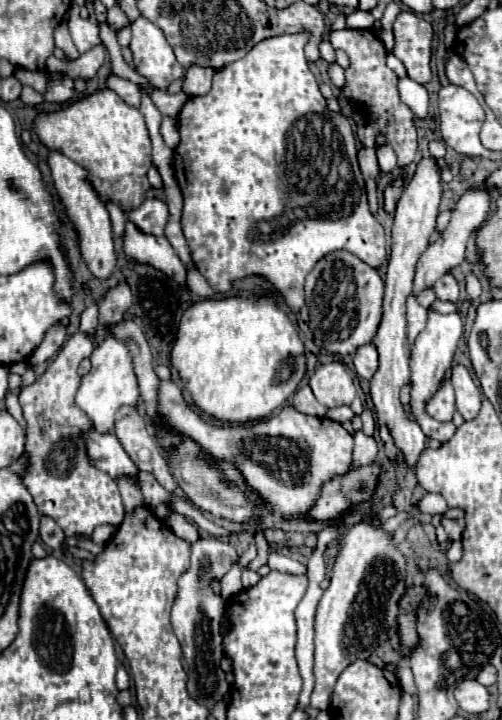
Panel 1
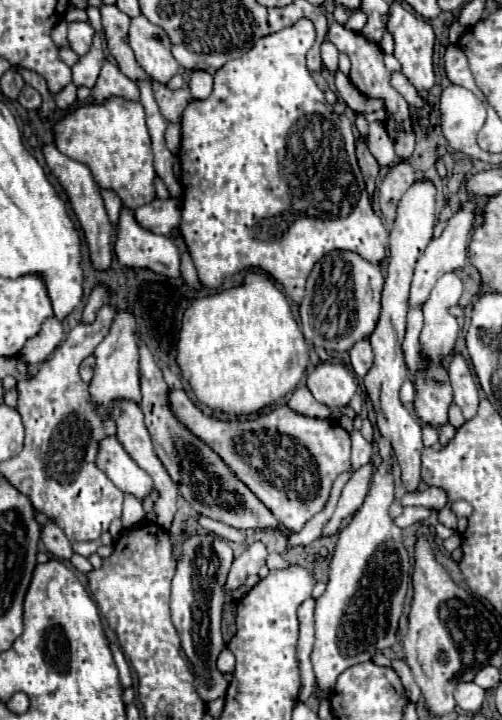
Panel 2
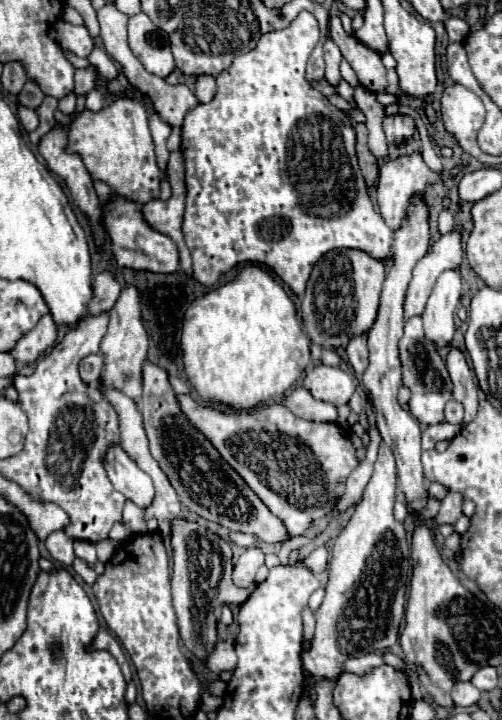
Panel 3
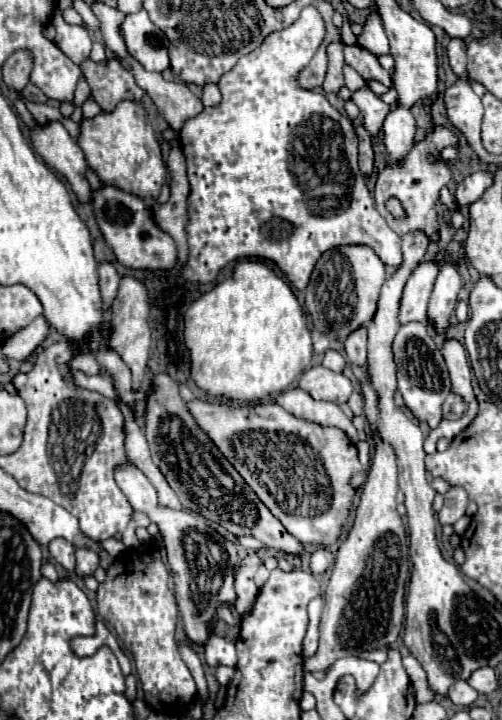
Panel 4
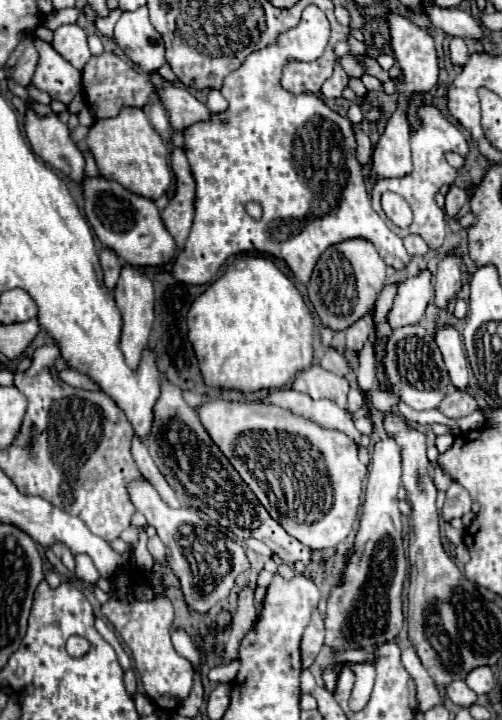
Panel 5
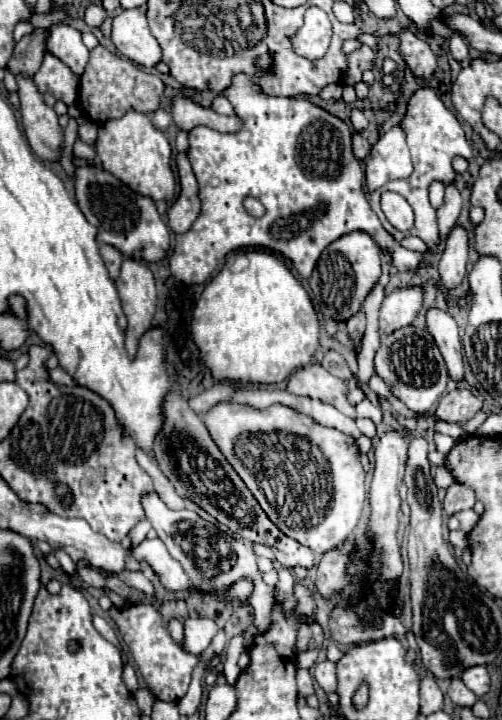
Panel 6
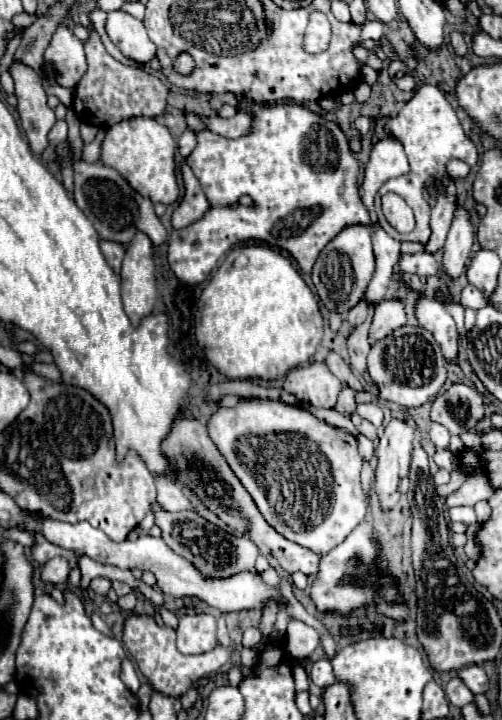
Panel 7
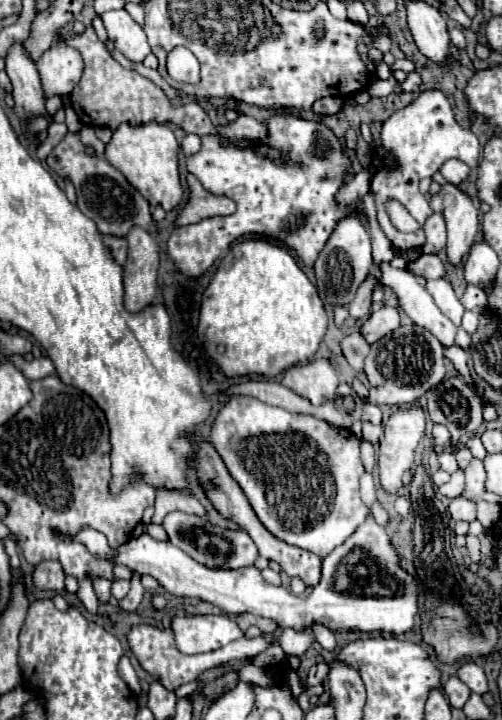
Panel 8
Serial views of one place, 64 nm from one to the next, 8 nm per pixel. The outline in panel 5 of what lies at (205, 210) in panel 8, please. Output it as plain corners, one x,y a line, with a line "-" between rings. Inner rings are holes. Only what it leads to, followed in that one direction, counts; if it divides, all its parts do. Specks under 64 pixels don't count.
182,148
172,150
170,164
172,164
172,172
176,176
176,192
160,216
164,220
164,226
168,228
172,238
176,240
178,250
182,250
184,242
188,238
188,232
192,228
196,184
190,174
190,166
188,166
188,160
186,160

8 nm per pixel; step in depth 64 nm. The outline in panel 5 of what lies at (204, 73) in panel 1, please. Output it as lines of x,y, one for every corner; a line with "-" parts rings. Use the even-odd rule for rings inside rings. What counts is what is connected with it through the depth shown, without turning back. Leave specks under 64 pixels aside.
210,90
210,92
208,92
206,106
211,112
218,113
228,108
228,102
222,98
222,94
218,92
218,90

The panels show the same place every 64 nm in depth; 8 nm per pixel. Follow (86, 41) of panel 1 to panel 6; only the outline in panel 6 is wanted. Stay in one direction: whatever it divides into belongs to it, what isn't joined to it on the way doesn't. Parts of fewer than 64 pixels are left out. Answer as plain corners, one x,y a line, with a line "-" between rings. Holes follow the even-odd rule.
60,24
50,30
50,38
46,42
48,52
52,52
56,58
60,58
66,66
72,68
76,76
80,76
88,64
88,48
82,42
82,34
68,26

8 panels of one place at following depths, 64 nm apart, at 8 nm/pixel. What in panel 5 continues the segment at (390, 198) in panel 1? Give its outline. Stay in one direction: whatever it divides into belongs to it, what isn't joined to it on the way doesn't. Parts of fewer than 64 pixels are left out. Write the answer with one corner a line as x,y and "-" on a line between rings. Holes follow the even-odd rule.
432,104
430,106
420,106
418,114
420,114
420,120
422,120
422,128
412,132
412,136
410,136
410,142
412,142
412,172
408,176
402,176
402,178
378,180
374,190
372,190
372,206
384,218
388,228
392,232
396,232
400,238
404,238
408,234
420,234
430,248
440,248
442,242
444,242
444,234
446,234
444,232
446,222
444,222
444,212
442,212
442,208
436,206
434,196
438,194
440,186
444,186
444,184
452,186
452,182
456,178
456,170
446,162
444,154
452,150
452,152
458,152
460,156
466,156
468,154
468,144
466,144
462,132
456,126
452,126
436,106
432,106
-
386,190
400,194
410,204
410,208
414,212
414,220
408,228
398,228
396,224
392,224
388,220
388,216
384,214
384,210
380,208
380,196

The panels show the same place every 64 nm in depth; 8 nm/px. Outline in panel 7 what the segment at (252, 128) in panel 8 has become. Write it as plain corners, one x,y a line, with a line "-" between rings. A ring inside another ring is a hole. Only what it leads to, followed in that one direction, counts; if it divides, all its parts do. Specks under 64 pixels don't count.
238,112
232,118
202,116
202,120
204,120
204,124
206,124
208,130
212,130
212,132
216,132
220,136
226,136
226,138
240,138
240,136
248,134
250,128
252,128
252,120
244,112

